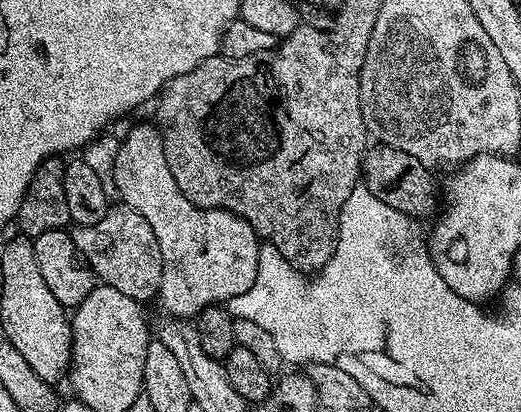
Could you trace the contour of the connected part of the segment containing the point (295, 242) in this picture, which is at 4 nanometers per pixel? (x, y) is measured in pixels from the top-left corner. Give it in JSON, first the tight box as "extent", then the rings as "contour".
{"extent":[156,36,369,274],"contour":[[[284,36],[277,41],[274,48],[254,53],[250,57],[229,60],[219,54],[208,58],[200,62],[200,66],[188,70],[188,74],[172,78],[156,97],[156,127],[162,134],[164,158],[168,158],[168,170],[172,170],[176,186],[180,186],[180,190],[196,206],[225,208],[233,216],[247,220],[257,232],[259,241],[270,243],[288,263],[293,264],[303,274],[317,273],[320,266],[332,258],[338,241],[340,210],[351,190],[360,184],[362,158],[368,147],[368,133],[360,102],[360,74],[368,42],[369,40],[290,40]]]}

